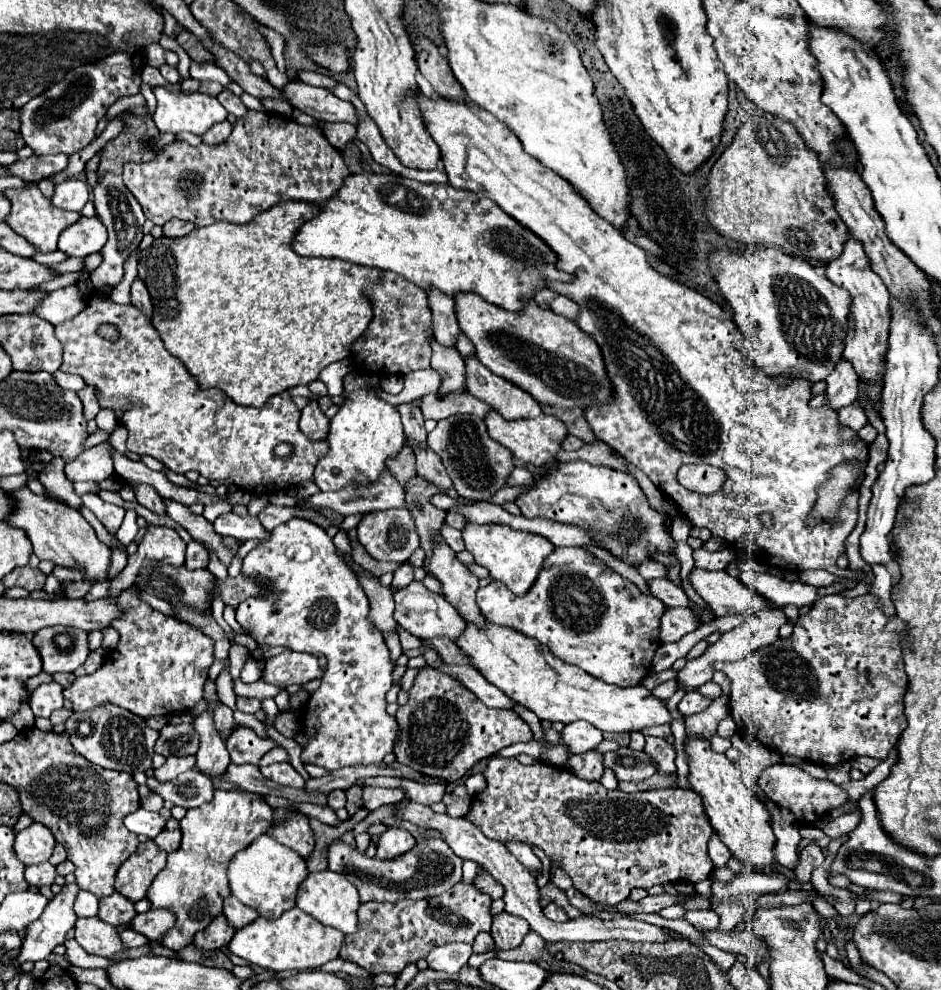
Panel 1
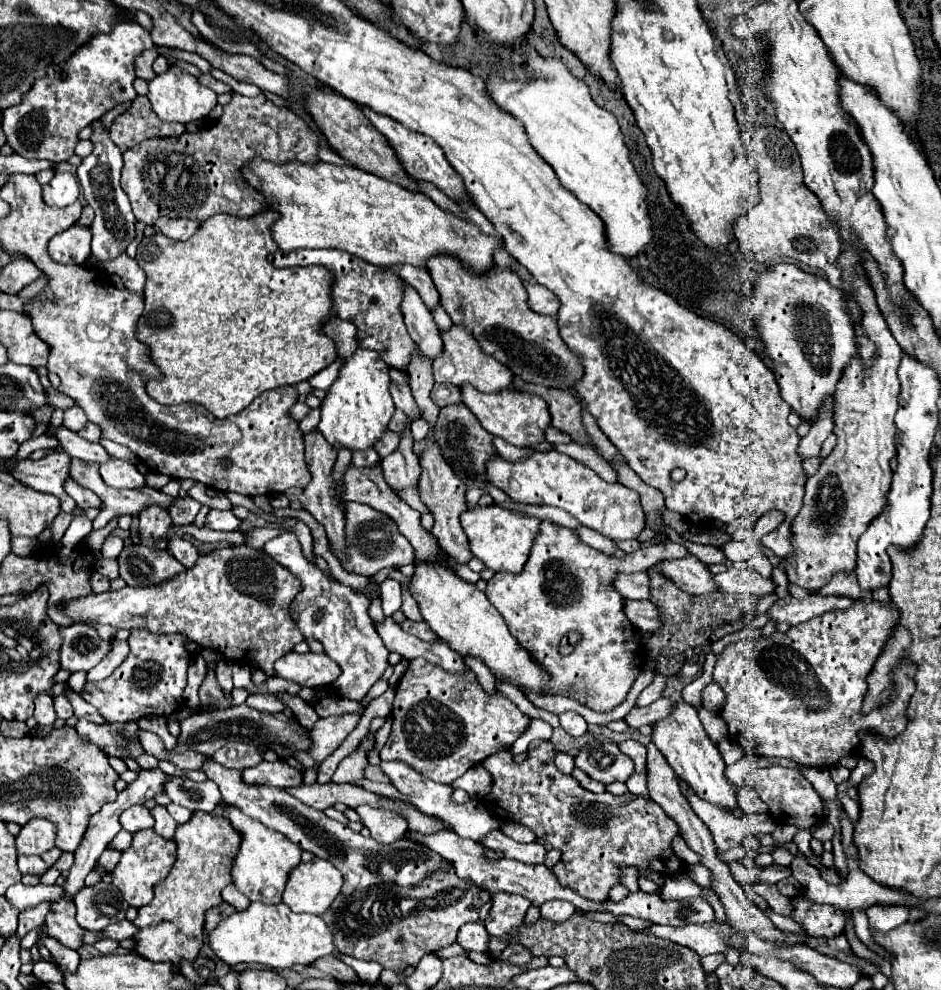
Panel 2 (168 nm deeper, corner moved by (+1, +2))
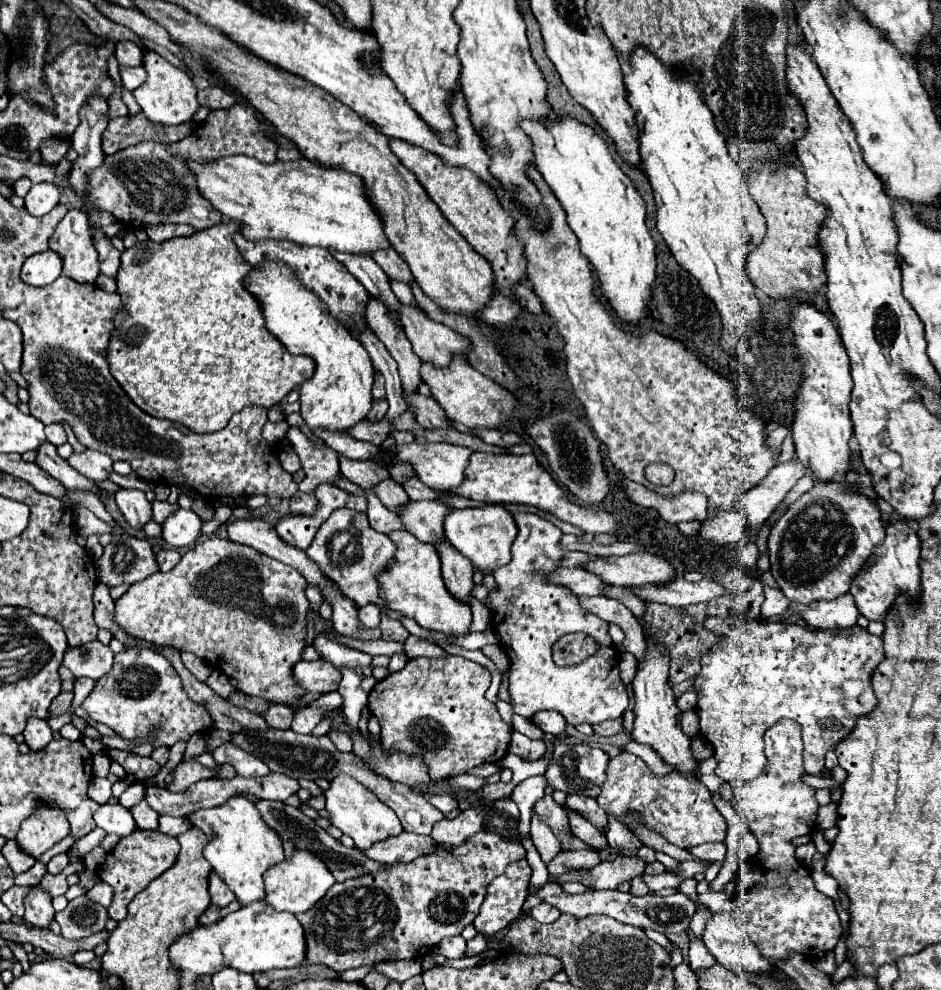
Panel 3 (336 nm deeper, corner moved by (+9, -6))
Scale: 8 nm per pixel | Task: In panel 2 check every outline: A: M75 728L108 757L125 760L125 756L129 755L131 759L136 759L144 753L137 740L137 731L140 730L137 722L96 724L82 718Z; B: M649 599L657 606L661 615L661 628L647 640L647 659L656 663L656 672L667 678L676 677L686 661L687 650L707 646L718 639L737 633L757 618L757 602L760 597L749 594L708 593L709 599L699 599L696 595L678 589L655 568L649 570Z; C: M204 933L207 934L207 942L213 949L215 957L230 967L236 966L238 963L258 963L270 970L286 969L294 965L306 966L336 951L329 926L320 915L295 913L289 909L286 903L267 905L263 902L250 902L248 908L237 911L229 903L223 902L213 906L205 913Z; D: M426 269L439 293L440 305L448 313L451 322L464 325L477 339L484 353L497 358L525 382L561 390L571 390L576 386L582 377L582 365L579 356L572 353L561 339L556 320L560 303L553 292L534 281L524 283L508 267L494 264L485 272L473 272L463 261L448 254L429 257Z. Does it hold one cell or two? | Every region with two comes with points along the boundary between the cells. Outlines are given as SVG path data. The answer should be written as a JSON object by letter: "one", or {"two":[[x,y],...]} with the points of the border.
{"A":"one","B":"one","C":{"two":[[236,910],[223,918],[207,935]]},"D":{"two":[[525,283],[523,285],[526,290],[526,304],[535,312],[550,314],[555,317]]}}

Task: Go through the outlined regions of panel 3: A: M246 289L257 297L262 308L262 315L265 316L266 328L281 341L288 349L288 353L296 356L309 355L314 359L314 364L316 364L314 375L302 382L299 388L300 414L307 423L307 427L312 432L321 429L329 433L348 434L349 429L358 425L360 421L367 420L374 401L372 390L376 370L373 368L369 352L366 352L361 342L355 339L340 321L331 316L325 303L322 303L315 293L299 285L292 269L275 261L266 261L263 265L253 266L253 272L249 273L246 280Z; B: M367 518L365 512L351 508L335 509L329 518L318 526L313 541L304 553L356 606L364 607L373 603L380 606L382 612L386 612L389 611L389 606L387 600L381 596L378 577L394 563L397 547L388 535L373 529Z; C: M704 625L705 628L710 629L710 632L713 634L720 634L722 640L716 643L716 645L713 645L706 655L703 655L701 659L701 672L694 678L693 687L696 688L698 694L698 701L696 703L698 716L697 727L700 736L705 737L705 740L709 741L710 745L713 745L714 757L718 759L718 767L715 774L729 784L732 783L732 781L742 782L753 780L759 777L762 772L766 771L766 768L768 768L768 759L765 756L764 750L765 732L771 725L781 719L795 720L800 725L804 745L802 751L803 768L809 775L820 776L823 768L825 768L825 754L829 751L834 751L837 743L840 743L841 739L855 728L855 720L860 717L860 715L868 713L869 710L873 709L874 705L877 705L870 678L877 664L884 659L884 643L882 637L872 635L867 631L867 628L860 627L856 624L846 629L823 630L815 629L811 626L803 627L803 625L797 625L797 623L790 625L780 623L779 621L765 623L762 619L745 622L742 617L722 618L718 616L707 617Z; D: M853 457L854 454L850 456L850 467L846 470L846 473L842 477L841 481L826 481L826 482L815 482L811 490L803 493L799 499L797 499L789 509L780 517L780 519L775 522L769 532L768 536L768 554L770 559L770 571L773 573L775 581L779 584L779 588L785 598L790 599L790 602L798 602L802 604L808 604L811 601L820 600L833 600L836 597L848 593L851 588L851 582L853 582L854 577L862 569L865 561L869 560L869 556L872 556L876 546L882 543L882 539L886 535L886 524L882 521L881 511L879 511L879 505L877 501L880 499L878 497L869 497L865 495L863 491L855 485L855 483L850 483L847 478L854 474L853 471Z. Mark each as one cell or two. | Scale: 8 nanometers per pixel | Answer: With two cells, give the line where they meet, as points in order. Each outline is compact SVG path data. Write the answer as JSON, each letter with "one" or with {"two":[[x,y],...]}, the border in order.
{"A":"one","B":"one","C":"one","D":"one"}

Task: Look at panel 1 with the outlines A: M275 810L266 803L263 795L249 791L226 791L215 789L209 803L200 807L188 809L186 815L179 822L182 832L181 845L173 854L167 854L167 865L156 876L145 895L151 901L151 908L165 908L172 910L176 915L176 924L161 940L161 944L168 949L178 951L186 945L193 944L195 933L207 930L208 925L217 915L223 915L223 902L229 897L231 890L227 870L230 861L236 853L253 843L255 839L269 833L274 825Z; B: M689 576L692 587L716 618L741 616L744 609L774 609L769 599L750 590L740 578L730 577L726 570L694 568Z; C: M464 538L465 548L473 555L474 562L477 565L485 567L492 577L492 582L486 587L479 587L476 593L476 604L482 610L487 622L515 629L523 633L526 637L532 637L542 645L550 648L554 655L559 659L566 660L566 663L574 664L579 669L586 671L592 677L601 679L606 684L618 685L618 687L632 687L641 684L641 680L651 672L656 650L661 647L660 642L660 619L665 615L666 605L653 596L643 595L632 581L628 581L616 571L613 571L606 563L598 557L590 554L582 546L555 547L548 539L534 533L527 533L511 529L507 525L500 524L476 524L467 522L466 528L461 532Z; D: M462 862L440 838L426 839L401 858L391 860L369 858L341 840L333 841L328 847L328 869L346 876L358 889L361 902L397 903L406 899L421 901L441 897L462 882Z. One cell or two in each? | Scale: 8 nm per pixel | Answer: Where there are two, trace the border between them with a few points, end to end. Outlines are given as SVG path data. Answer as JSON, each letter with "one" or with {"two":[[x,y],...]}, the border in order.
{"A":"one","B":"one","C":{"two":[[555,547],[544,560],[536,581],[524,594],[516,595],[500,581],[492,580]]},"D":"one"}

